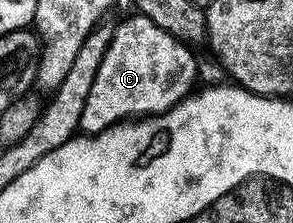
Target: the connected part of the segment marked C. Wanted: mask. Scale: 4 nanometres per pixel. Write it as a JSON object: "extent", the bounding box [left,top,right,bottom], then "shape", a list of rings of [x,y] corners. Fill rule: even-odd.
{"extent":[80,16,196,134],"shape":[[[135,16],[126,18],[112,29],[112,38],[82,107],[80,129],[85,134],[100,133],[135,115],[165,113],[193,92],[196,61],[188,50],[191,48],[177,37],[171,37],[149,17]]]}

